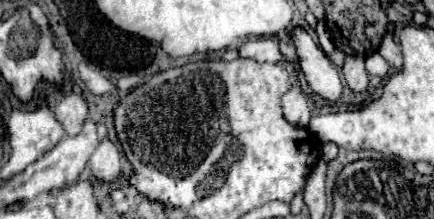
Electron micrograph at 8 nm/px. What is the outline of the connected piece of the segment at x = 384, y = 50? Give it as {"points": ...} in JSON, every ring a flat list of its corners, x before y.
{"points":[[386,39,382,41,378,53,396,69,402,69,402,51,400,51,400,45,396,45,392,39]]}

